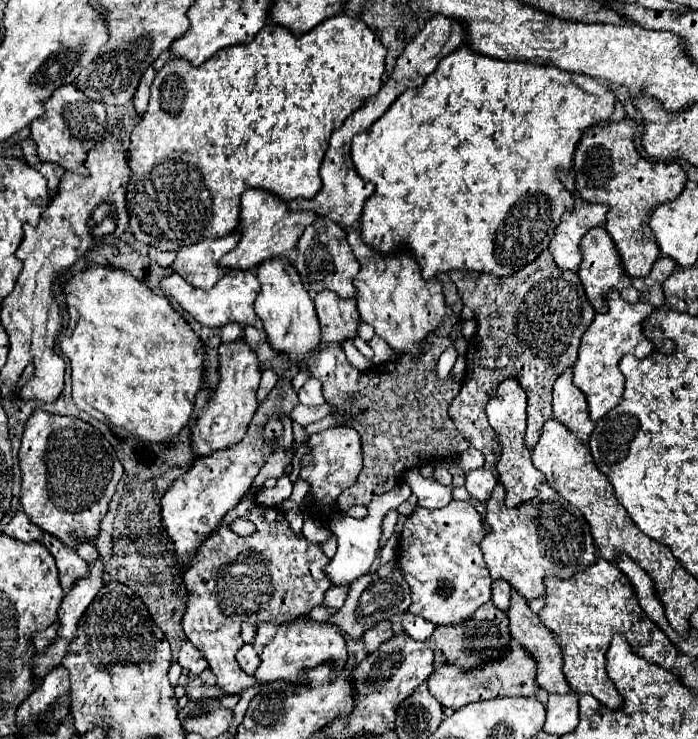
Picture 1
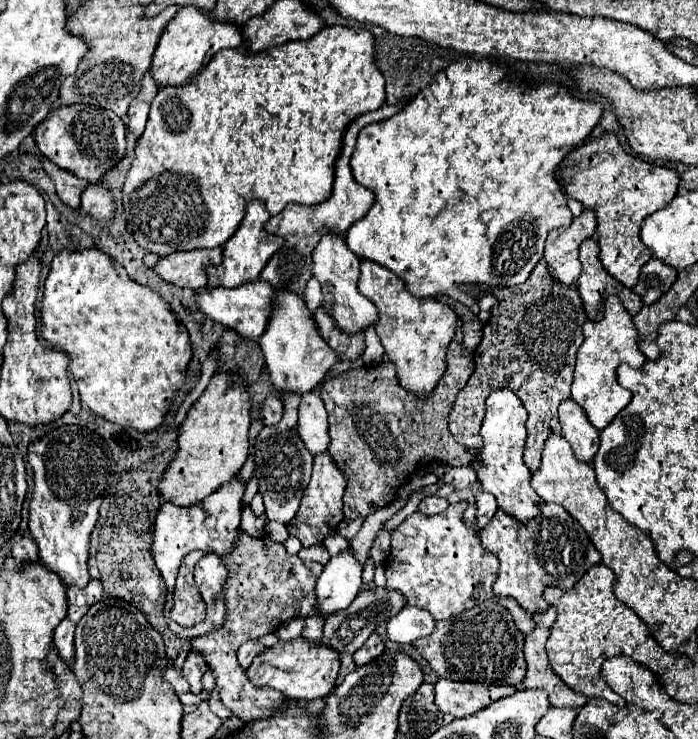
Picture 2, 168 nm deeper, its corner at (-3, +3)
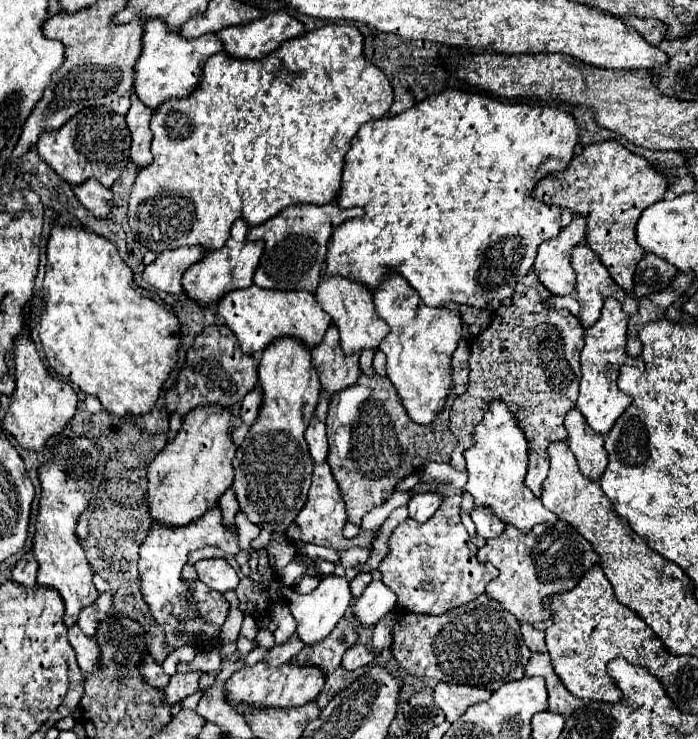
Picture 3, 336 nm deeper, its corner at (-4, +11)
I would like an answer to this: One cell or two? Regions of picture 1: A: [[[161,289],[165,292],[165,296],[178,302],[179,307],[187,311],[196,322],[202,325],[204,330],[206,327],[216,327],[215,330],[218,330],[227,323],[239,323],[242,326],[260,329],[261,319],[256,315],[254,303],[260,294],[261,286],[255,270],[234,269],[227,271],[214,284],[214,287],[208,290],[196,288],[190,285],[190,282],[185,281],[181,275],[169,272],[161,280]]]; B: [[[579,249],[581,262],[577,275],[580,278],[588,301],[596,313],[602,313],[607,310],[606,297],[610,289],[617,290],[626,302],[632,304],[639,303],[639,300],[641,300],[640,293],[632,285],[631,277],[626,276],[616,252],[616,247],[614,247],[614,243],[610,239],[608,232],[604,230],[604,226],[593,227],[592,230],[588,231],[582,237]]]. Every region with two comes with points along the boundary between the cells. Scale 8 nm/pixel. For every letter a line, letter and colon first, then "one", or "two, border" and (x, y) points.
A: one
B: one

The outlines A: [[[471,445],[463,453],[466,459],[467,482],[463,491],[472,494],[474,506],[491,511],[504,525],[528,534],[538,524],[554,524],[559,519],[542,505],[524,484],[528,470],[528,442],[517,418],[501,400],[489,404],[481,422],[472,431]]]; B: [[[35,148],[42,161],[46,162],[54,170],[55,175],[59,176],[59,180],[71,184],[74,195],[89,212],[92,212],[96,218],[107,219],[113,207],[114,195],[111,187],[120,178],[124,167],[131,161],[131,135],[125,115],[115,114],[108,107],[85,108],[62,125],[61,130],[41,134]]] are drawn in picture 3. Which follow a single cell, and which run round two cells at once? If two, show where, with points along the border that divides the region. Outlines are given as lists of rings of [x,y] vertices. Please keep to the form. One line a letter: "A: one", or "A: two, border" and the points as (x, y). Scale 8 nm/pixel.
A: one
B: two, border (73, 187), (85, 182), (89, 178), (94, 178), (110, 189)

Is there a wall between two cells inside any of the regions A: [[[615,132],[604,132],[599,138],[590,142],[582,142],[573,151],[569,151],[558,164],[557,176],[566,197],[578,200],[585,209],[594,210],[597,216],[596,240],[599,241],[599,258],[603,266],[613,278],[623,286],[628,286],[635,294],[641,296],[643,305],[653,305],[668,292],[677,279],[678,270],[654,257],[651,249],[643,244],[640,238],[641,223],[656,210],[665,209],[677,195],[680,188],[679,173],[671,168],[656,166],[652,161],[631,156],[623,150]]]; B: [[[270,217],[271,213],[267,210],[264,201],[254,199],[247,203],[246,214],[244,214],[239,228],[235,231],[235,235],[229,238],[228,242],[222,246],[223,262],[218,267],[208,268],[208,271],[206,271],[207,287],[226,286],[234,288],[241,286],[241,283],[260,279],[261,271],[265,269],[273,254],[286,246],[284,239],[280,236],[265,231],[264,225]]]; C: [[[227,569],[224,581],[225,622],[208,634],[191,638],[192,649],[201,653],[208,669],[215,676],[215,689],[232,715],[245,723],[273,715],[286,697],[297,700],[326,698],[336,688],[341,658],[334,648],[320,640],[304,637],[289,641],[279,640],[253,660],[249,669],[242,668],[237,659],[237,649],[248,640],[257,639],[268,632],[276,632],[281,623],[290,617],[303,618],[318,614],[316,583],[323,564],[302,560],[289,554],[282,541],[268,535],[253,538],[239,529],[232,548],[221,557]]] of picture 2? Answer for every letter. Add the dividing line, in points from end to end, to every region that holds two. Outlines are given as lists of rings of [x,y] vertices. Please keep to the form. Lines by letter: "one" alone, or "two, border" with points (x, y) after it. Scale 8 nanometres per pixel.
A: two, border (653, 257), (638, 271), (632, 288)
B: one
C: two, border (246, 669), (247, 677), (255, 685), (270, 686), (286, 696)

